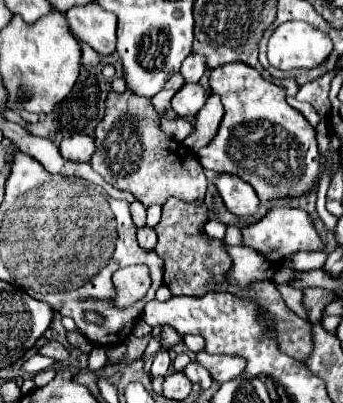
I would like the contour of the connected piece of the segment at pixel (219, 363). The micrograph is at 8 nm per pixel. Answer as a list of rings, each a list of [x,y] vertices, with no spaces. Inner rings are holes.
[[[200,351],[198,363],[210,371],[212,379],[224,383],[238,377],[244,371],[246,359],[240,355],[206,355],[204,351]]]

